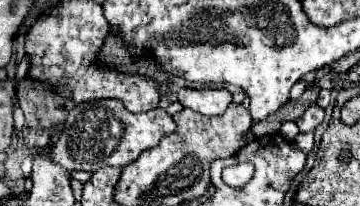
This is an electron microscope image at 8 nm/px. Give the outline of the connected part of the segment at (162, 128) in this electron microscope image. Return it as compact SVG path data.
M118 100L82 102L68 114L62 134L56 146L46 152L46 158L54 164L60 164L68 172L96 172L98 166L124 168L132 164L142 152L158 146L158 142L174 130L176 124L172 116L168 116L160 108L154 108L144 114L132 114Z

